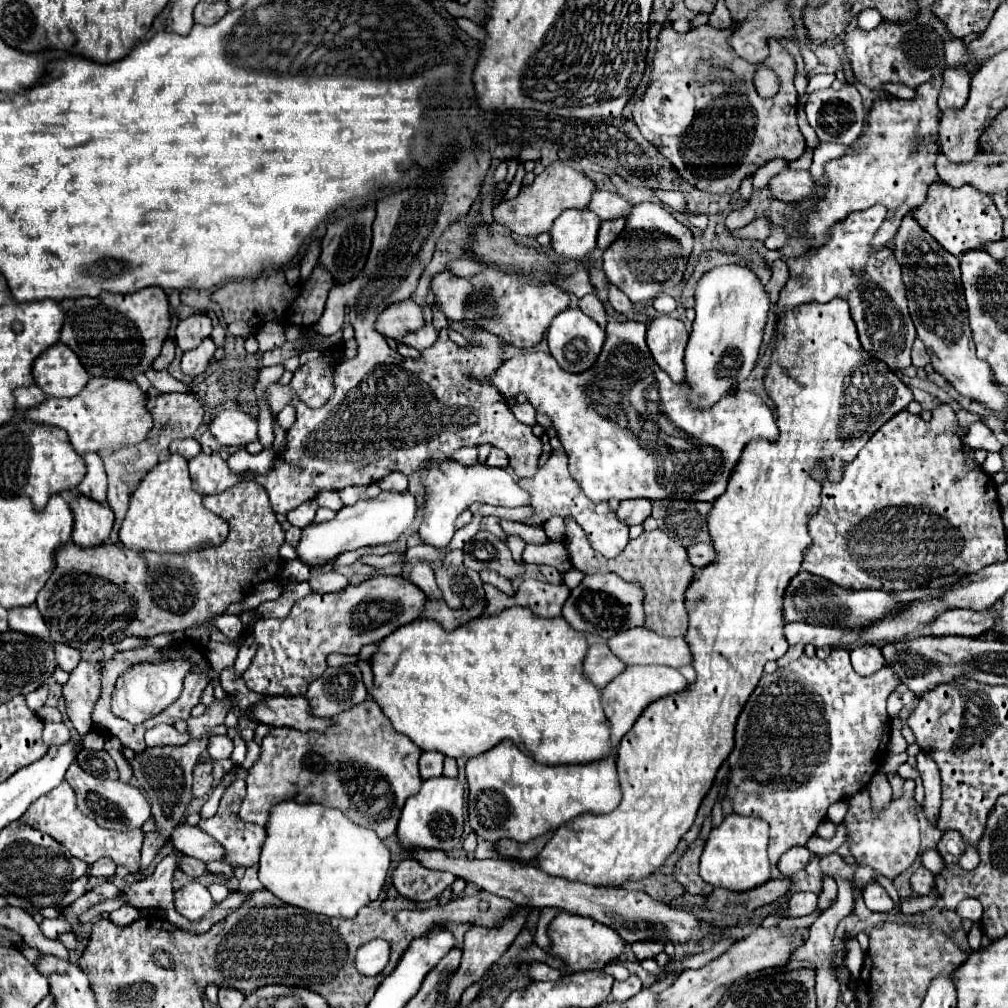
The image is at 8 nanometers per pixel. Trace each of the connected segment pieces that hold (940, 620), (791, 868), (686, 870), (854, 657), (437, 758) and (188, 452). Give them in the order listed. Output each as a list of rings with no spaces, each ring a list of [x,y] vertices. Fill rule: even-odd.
[[[949,609],[941,613],[933,623],[933,635],[963,635],[963,637],[979,637],[987,633],[999,613],[995,609],[985,611],[969,611],[969,609]]]
[[[793,847],[789,849],[785,855],[781,855],[777,867],[783,875],[789,875],[793,877],[797,871],[803,871],[805,865],[809,863],[809,857],[811,857],[811,851],[805,849],[805,847]]]
[[[697,839],[695,843],[689,845],[689,849],[685,851],[685,855],[675,865],[675,879],[677,879],[677,883],[683,885],[683,889],[687,893],[709,897],[711,891],[713,891],[713,887],[699,877],[701,849],[703,849],[703,841],[701,839]]]
[[[871,643],[853,649],[851,651],[851,663],[853,663],[853,669],[863,677],[873,675],[887,665],[881,649],[877,645],[871,645]]]
[[[431,751],[431,753],[423,753],[419,759],[419,769],[421,769],[421,777],[429,779],[429,777],[439,777],[443,773],[443,759],[445,755],[441,755],[439,751]]]
[[[195,439],[173,441],[169,449],[171,449],[171,453],[179,453],[179,455],[183,455],[185,459],[191,459],[191,457],[195,457],[195,455],[201,453],[201,445],[199,445]]]

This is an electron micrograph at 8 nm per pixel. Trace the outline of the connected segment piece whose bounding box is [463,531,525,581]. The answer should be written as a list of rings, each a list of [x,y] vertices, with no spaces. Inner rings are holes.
[[[479,531],[469,543],[463,547],[465,551],[465,567],[481,571],[481,569],[493,569],[499,575],[507,579],[523,577],[525,563],[517,563],[511,557],[509,547],[503,539],[495,537],[491,531]]]

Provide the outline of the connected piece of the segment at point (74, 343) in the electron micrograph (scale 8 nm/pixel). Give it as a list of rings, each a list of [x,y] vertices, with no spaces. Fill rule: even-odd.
[[[147,287],[129,295],[101,293],[99,297],[93,297],[93,299],[81,297],[75,301],[75,307],[65,317],[61,343],[65,343],[79,355],[83,367],[89,371],[91,377],[115,377],[115,379],[133,381],[137,375],[145,373],[151,367],[155,357],[159,357],[161,345],[167,339],[169,327],[171,327],[169,301],[161,287]]]

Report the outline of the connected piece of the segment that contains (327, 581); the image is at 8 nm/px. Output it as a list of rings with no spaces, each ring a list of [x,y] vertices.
[[[327,571],[327,573],[311,573],[309,585],[313,593],[323,595],[323,593],[333,593],[333,591],[339,591],[341,587],[347,587],[349,581],[337,571]]]

